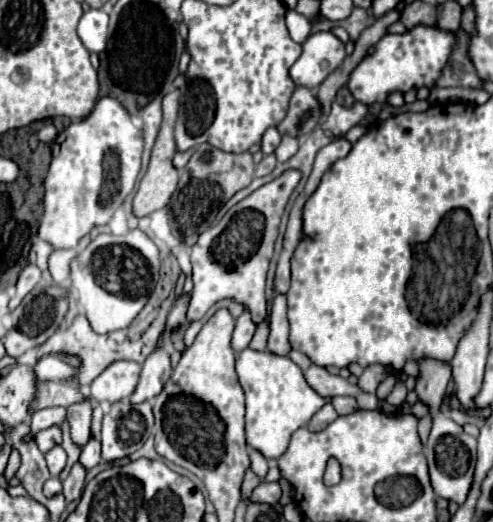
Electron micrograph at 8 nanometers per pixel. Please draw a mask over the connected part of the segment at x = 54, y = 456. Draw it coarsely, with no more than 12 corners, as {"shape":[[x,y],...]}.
{"shape":[[62,446],[48,450],[46,462],[52,476],[58,476],[66,466]]}

